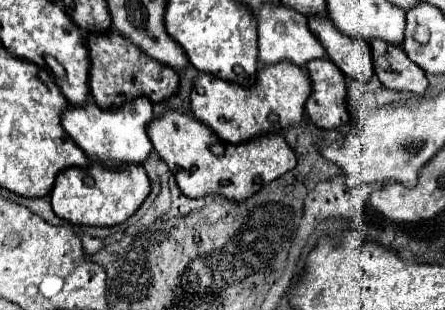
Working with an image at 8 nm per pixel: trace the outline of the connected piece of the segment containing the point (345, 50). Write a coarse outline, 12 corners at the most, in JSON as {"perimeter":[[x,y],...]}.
{"perimeter":[[327,17],[309,29],[351,79],[373,77],[371,47],[335,31]]}

